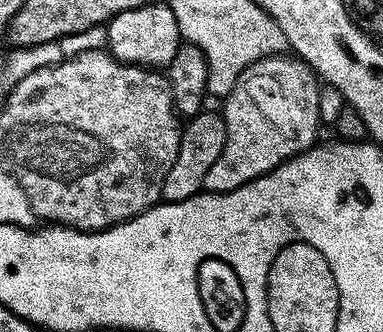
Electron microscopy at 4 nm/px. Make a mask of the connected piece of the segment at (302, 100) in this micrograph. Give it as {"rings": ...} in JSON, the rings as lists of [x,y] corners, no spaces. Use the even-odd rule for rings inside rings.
{"rings":[[[291,54],[262,56],[239,75],[233,90],[222,101],[221,115],[225,122],[225,150],[221,158],[209,166],[203,183],[204,192],[228,192],[245,186],[266,172],[272,172],[278,164],[284,164],[300,152],[315,147],[321,121],[319,118],[319,94],[321,84],[312,70],[302,60]]]}

